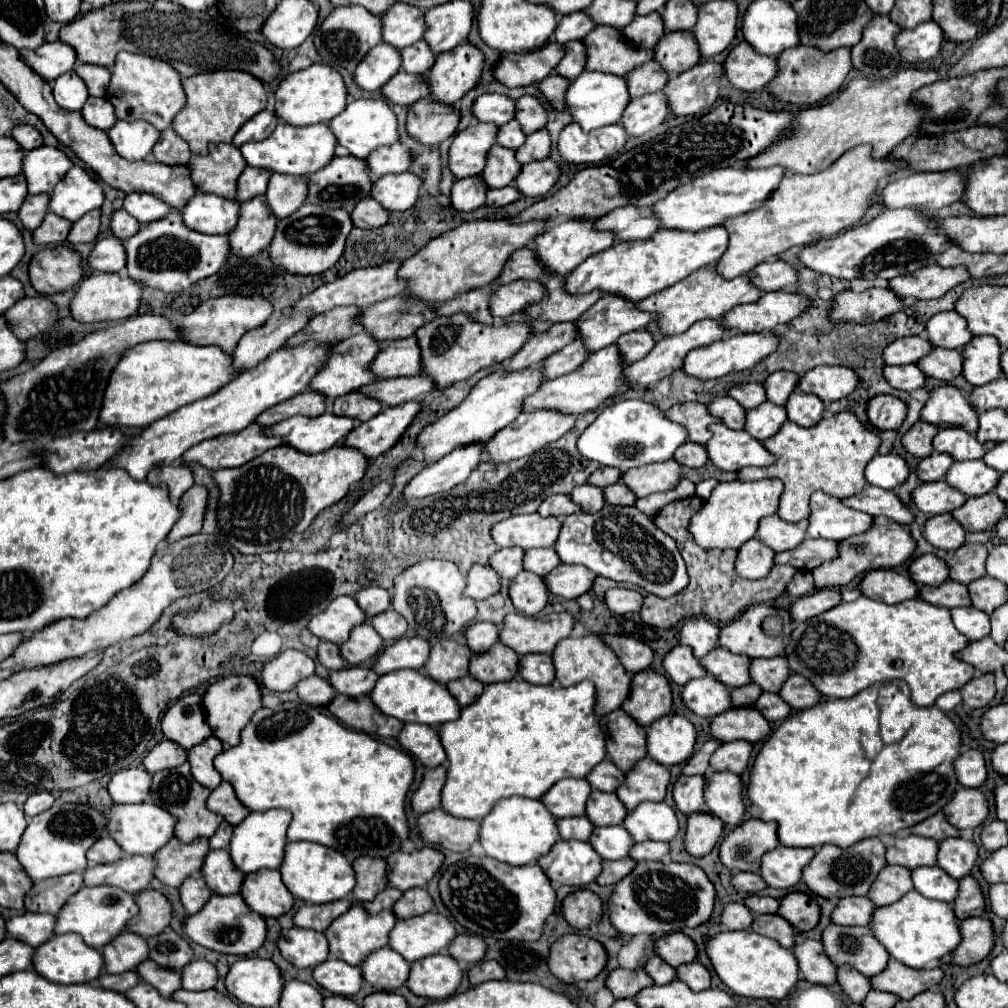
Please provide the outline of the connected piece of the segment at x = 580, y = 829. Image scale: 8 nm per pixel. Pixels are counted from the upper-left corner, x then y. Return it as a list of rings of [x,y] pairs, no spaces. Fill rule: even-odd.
[[[565,817],[565,819],[557,819],[557,829],[563,839],[587,841],[593,831],[593,823],[589,823],[589,819],[585,817]]]

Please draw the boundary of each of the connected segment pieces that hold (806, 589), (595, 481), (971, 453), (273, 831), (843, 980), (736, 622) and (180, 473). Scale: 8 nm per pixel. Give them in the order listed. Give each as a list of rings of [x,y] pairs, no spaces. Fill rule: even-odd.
[[[797,571],[787,585],[787,593],[793,597],[803,597],[803,595],[811,593],[813,589],[815,589],[815,585],[813,585],[813,577],[809,571]]]
[[[599,467],[593,475],[589,475],[587,483],[589,485],[597,485],[601,489],[605,489],[607,485],[613,485],[617,483],[621,477],[621,471],[619,469],[613,469],[613,467]]]
[[[947,427],[941,429],[933,439],[933,449],[939,453],[953,455],[955,461],[965,459],[983,459],[985,451],[991,449],[993,443],[979,443],[975,435],[961,427]]]
[[[269,809],[263,813],[249,813],[233,831],[229,855],[233,859],[233,865],[243,873],[253,873],[261,869],[279,869],[283,859],[283,847],[287,843],[285,831],[289,827],[291,813],[285,809]]]
[[[839,967],[837,969],[837,983],[853,1003],[861,1003],[865,999],[865,995],[871,991],[869,979],[853,967]]]
[[[755,605],[749,607],[745,613],[741,613],[737,619],[733,619],[729,625],[725,625],[719,633],[719,645],[729,649],[731,653],[747,655],[749,659],[755,657],[769,657],[767,653],[781,653],[783,655],[783,637],[793,631],[793,621],[783,611],[783,633],[779,635],[767,635],[763,631],[763,621],[771,615],[779,615],[777,609]]]
[[[163,465],[163,467],[155,467],[147,475],[147,483],[151,483],[151,485],[167,483],[171,501],[179,503],[179,497],[193,485],[193,471],[187,465]]]

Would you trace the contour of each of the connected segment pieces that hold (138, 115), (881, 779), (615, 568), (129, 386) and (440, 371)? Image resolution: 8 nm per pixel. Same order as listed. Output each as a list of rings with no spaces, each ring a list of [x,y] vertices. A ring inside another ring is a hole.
[[[121,51],[115,59],[115,65],[111,67],[111,81],[105,97],[115,107],[117,119],[145,119],[159,131],[167,129],[171,119],[185,105],[181,75],[169,63],[127,51]]]
[[[893,681],[893,685],[873,685],[867,687],[865,691],[859,691],[857,695],[849,697],[849,699],[827,699],[821,701],[805,711],[795,711],[793,715],[789,715],[763,743],[761,751],[757,753],[751,773],[749,773],[749,785],[747,785],[747,797],[749,801],[761,809],[761,819],[763,821],[775,821],[777,823],[777,835],[779,835],[779,843],[787,845],[787,847],[821,847],[821,845],[837,845],[837,847],[849,847],[861,839],[867,837],[879,837],[879,835],[895,835],[903,829],[909,829],[917,823],[921,823],[923,819],[935,815],[937,811],[941,811],[947,801],[953,797],[953,793],[957,791],[957,781],[955,781],[955,773],[953,773],[953,759],[959,755],[959,731],[955,727],[955,723],[935,705],[933,707],[915,707],[911,703],[911,693],[909,693],[909,685],[903,683],[903,687],[897,685],[897,681]]]
[[[607,505],[595,515],[573,513],[563,519],[555,551],[561,563],[585,565],[595,575],[635,583],[657,597],[671,597],[681,591],[689,579],[685,563],[675,547],[673,539],[659,531],[651,517],[641,513],[637,507],[615,507]]]
[[[149,341],[129,349],[111,373],[99,421],[111,427],[149,427],[179,407],[205,399],[237,377],[229,353],[217,345],[189,345],[185,341]]]
[[[471,315],[435,317],[431,323],[425,323],[421,329],[415,331],[425,363],[425,375],[433,377],[437,387],[447,387],[455,381],[469,379],[483,367],[503,363],[505,359],[513,357],[531,335],[533,333],[529,323],[501,323],[499,327],[495,327],[477,323]]]

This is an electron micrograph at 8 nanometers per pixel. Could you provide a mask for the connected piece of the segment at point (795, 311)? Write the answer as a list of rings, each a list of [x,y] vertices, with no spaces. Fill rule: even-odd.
[[[769,291],[757,303],[745,307],[733,307],[723,317],[727,329],[747,331],[773,331],[777,325],[785,325],[809,307],[809,299],[797,291]]]

